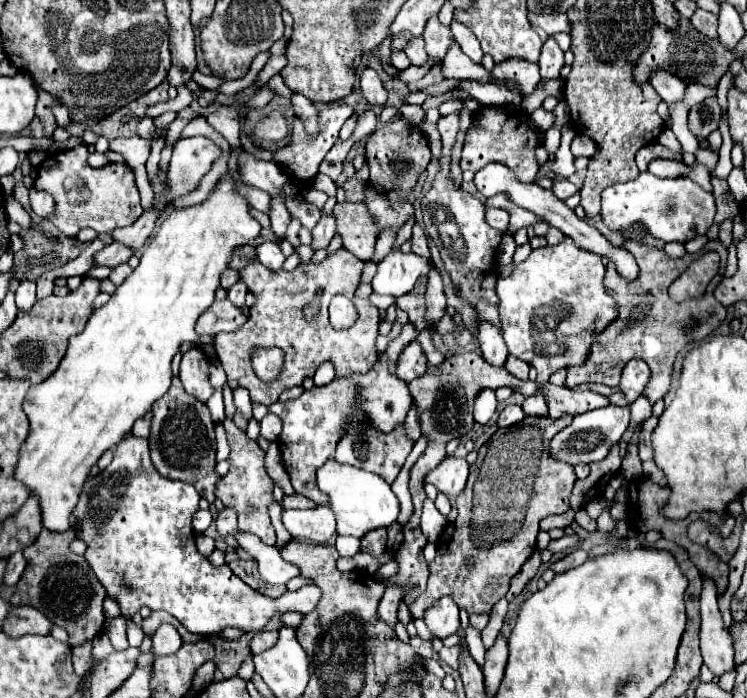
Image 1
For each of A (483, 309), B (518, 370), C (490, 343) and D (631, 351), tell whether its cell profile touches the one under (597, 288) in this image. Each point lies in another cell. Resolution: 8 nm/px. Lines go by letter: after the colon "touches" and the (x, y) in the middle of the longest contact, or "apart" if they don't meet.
A: touches (499, 316)
B: touches (520, 358)
C: touches (504, 342)
D: touches (607, 327)

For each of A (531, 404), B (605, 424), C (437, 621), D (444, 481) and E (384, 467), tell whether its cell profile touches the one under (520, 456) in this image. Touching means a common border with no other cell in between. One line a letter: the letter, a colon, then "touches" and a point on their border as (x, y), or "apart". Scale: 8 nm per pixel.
A: touches (536, 415)
B: touches (551, 447)
C: touches (439, 599)
D: touches (466, 483)
E: apart

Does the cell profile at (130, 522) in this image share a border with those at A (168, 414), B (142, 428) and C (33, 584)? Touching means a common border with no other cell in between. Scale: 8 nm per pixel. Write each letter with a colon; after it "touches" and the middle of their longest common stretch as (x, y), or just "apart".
A: touches (169, 477)
B: touches (139, 437)
C: touches (88, 564)

